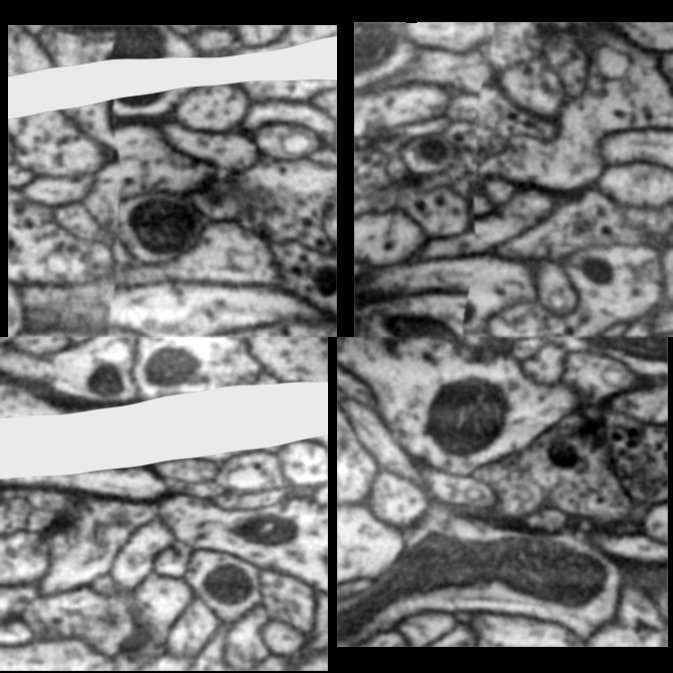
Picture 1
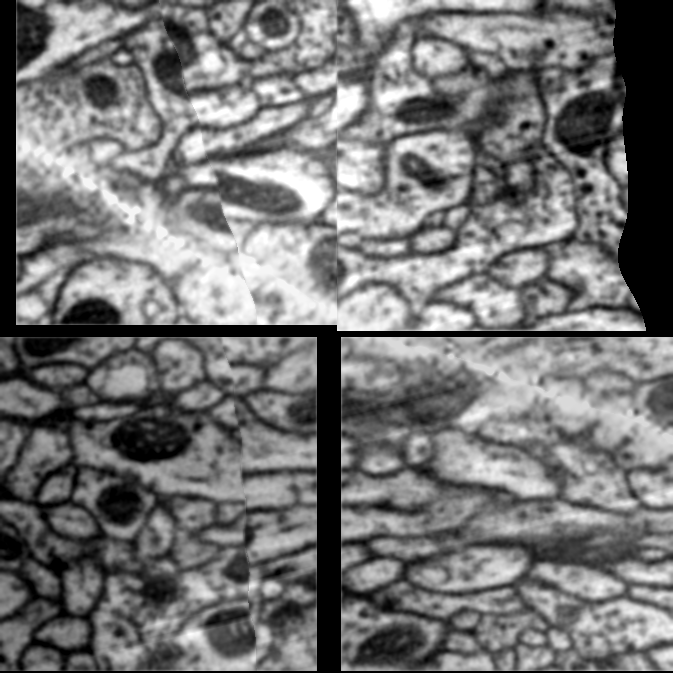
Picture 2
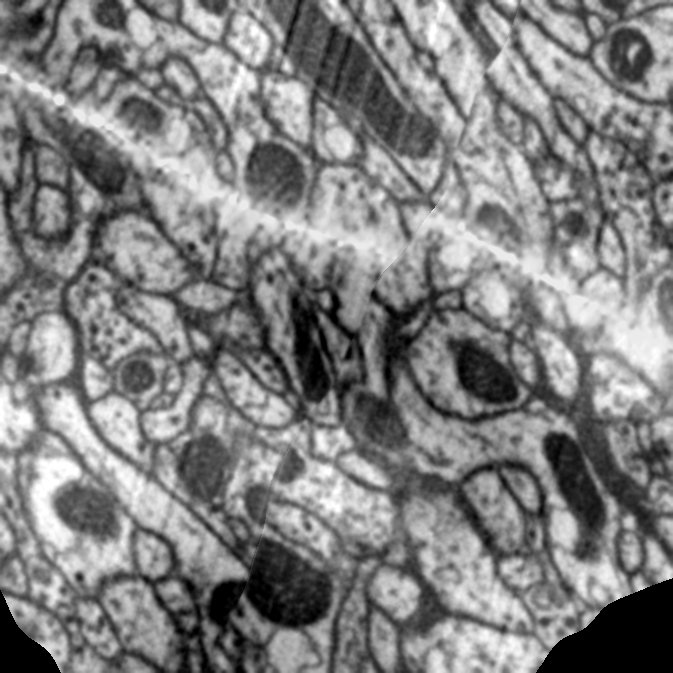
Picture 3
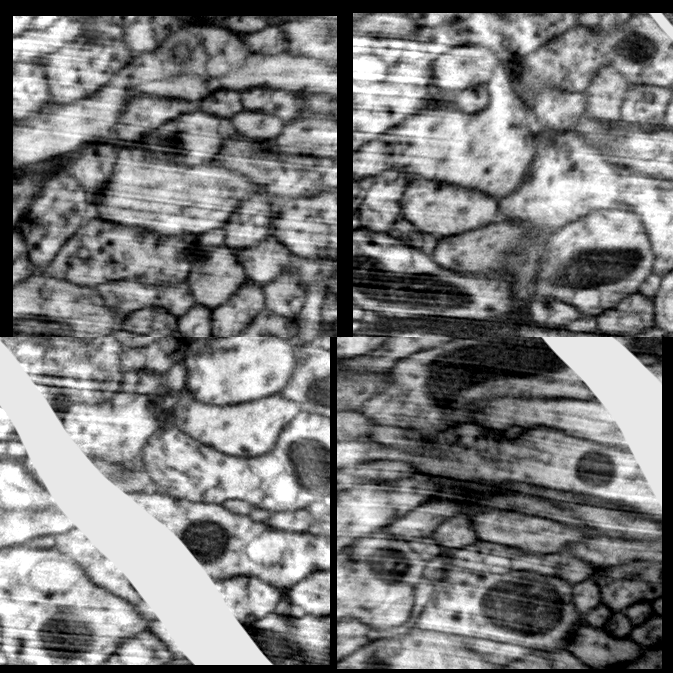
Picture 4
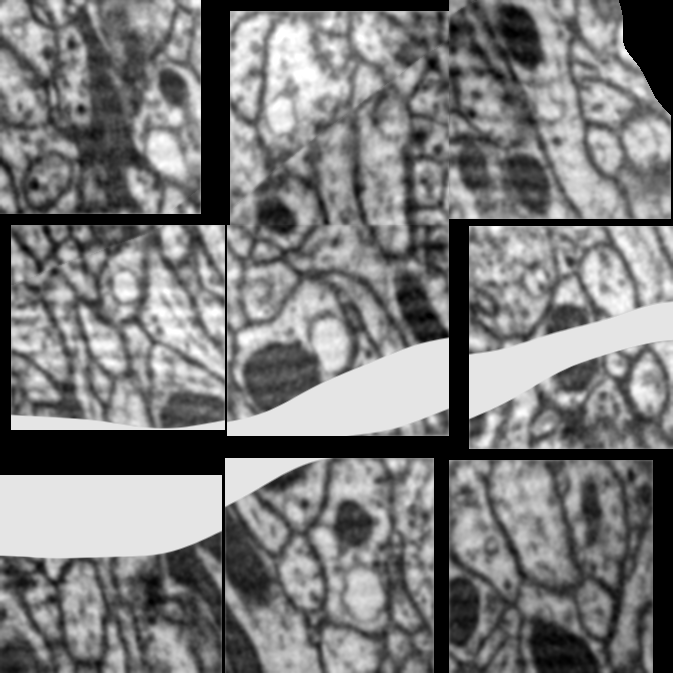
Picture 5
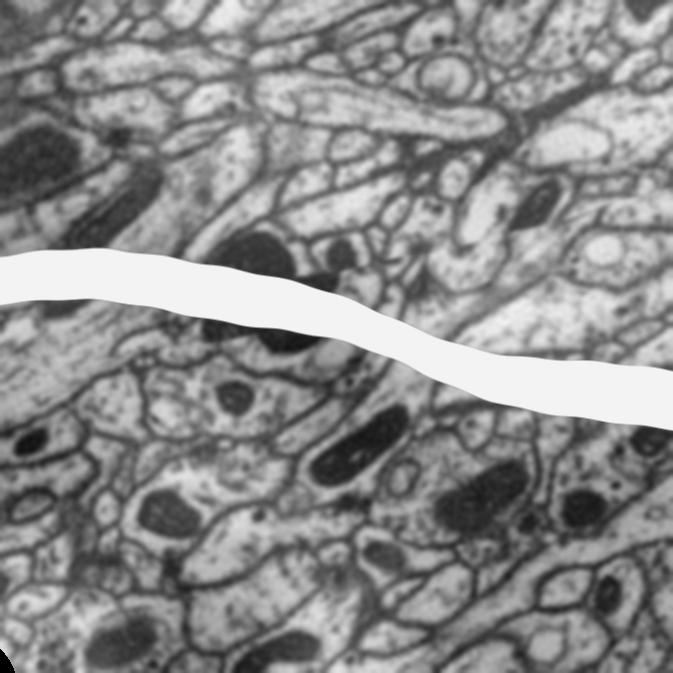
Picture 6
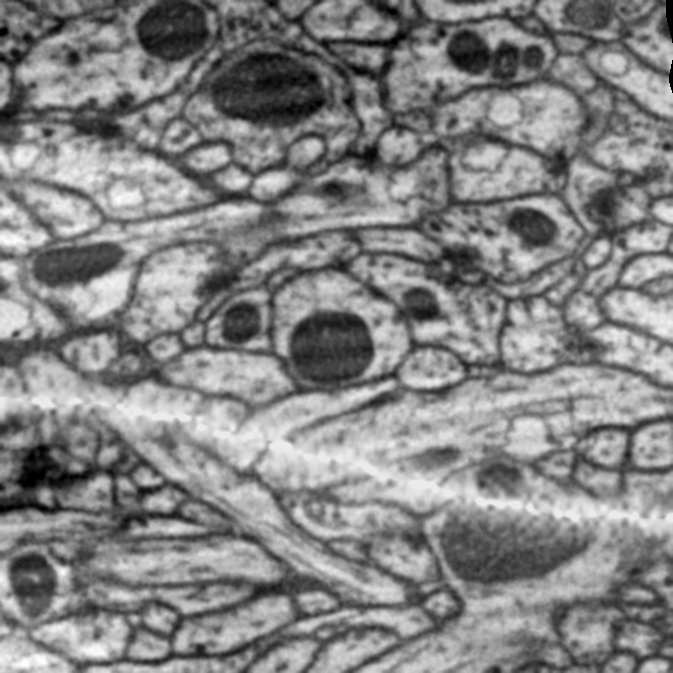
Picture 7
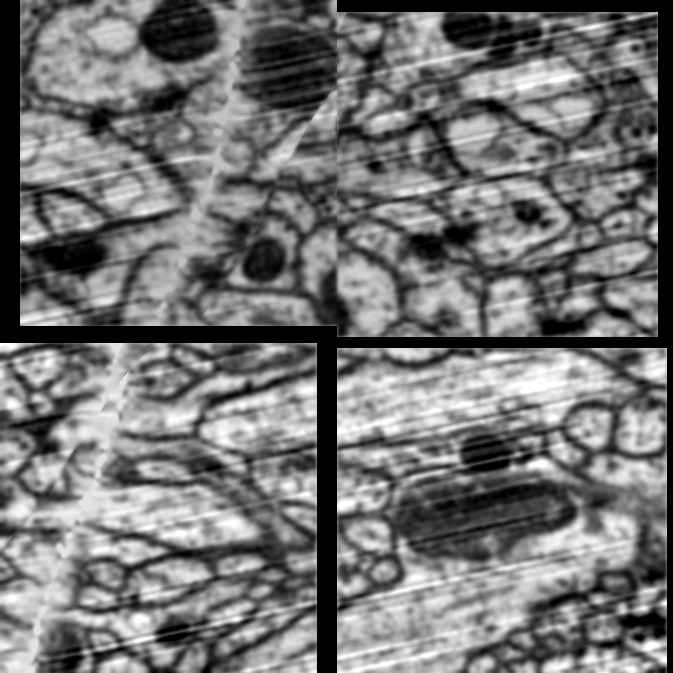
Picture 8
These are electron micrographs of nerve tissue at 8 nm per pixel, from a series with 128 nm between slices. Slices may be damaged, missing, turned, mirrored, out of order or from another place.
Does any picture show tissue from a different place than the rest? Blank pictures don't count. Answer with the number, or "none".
none

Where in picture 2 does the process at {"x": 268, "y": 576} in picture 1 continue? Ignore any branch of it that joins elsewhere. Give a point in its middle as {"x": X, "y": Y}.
{"x": 193, "y": 514}

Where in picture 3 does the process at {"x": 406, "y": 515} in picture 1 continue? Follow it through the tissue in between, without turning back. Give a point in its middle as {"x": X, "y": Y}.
{"x": 395, "y": 591}

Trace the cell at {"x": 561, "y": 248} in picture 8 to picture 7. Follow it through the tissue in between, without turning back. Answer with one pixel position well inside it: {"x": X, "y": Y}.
{"x": 543, "y": 280}

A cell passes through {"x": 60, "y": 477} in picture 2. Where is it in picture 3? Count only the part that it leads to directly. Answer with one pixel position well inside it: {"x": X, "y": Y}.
{"x": 601, "y": 286}

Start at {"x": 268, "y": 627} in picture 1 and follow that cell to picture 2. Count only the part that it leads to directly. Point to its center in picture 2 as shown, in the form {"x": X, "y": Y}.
{"x": 189, "y": 554}

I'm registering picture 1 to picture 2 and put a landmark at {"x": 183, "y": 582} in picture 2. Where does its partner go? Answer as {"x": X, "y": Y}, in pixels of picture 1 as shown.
{"x": 286, "y": 666}

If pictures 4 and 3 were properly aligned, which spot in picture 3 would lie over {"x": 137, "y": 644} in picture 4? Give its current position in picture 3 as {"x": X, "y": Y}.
{"x": 334, "y": 148}

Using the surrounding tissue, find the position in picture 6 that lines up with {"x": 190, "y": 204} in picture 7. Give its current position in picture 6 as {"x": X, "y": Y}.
{"x": 486, "y": 328}

